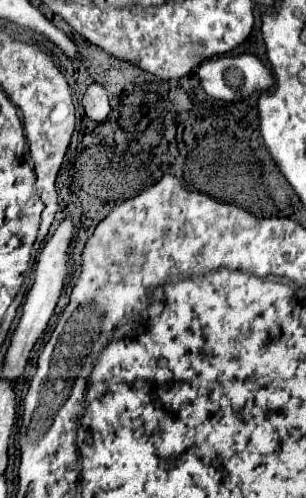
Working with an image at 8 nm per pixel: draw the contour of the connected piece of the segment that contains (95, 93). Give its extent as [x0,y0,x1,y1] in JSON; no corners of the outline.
[83,83,111,121]

